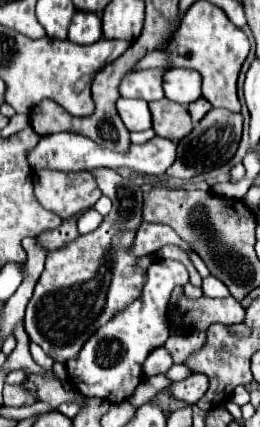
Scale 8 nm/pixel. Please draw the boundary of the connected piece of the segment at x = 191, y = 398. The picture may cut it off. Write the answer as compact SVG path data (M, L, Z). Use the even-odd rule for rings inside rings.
M196 372L182 382L172 382L170 390L172 390L174 398L184 400L188 404L196 404L208 390L208 378L204 378L204 374Z

